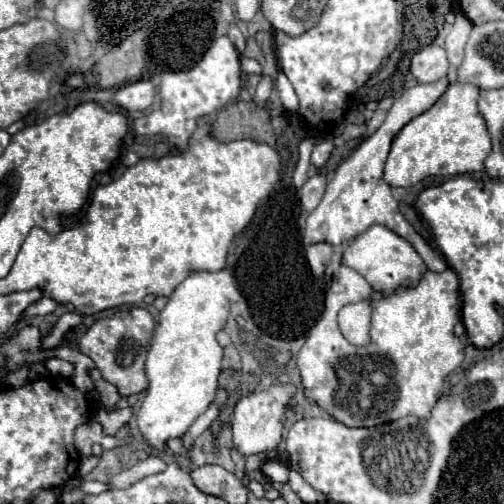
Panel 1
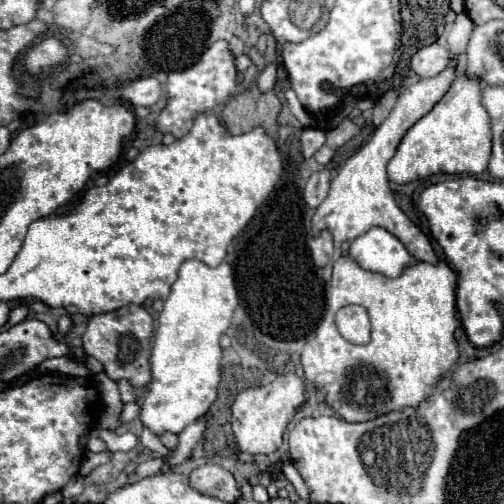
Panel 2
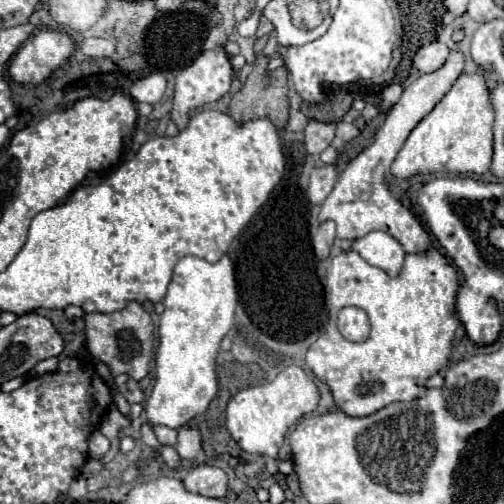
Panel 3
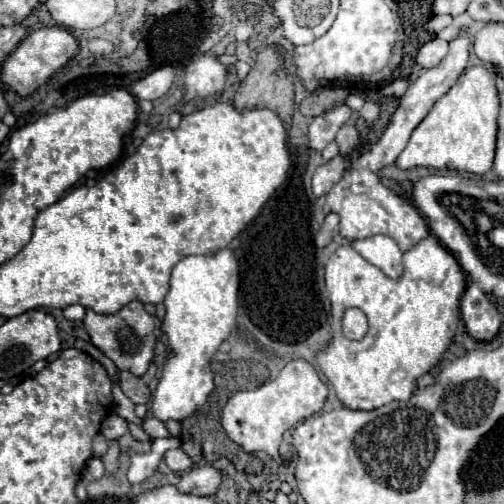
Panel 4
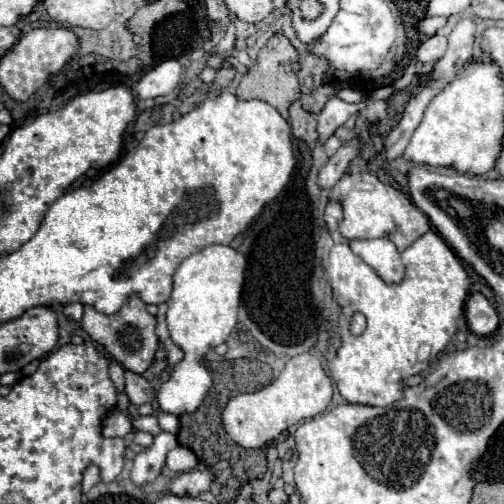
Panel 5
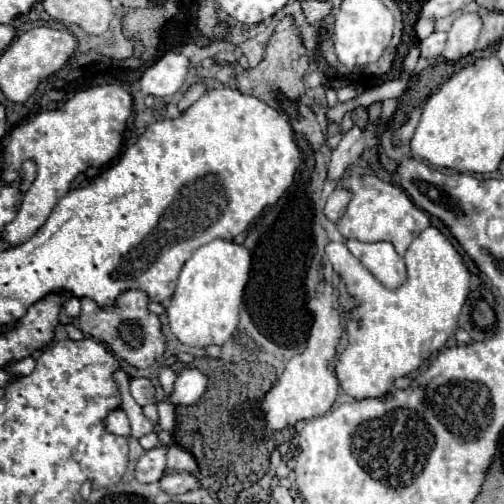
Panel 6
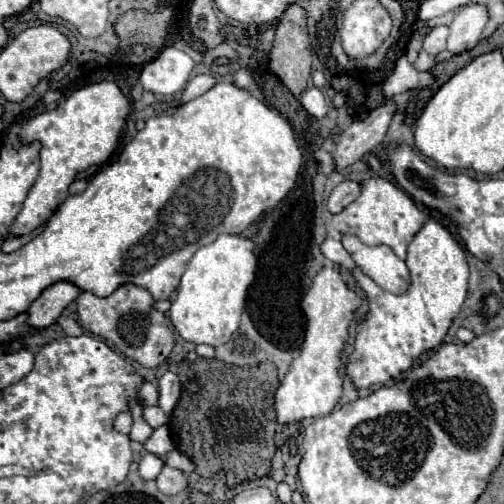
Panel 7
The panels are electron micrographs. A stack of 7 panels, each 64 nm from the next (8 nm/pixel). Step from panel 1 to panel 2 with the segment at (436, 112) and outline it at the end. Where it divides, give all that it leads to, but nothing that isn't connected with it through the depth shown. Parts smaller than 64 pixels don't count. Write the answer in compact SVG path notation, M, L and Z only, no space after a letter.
M458 76L444 98L422 116L400 140L394 158L388 164L388 180L408 184L430 174L480 174L488 168L492 150L492 132L488 112L480 104L482 84L478 80Z

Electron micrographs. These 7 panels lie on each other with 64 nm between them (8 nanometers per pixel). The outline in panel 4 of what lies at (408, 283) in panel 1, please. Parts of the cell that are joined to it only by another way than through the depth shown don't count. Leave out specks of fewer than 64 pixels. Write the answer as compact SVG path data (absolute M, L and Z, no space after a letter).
M374 234L362 240L354 240L352 248L364 256L370 264L378 266L382 272L386 272L390 278L402 276L402 250L398 244L384 234Z

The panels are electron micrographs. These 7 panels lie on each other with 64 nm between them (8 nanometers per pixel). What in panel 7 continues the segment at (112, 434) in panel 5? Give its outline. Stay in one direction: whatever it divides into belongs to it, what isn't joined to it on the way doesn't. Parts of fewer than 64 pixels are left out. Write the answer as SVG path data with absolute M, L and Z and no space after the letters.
M120 412L116 418L114 418L114 428L122 434L130 434L130 428L132 428L132 416L130 412Z

